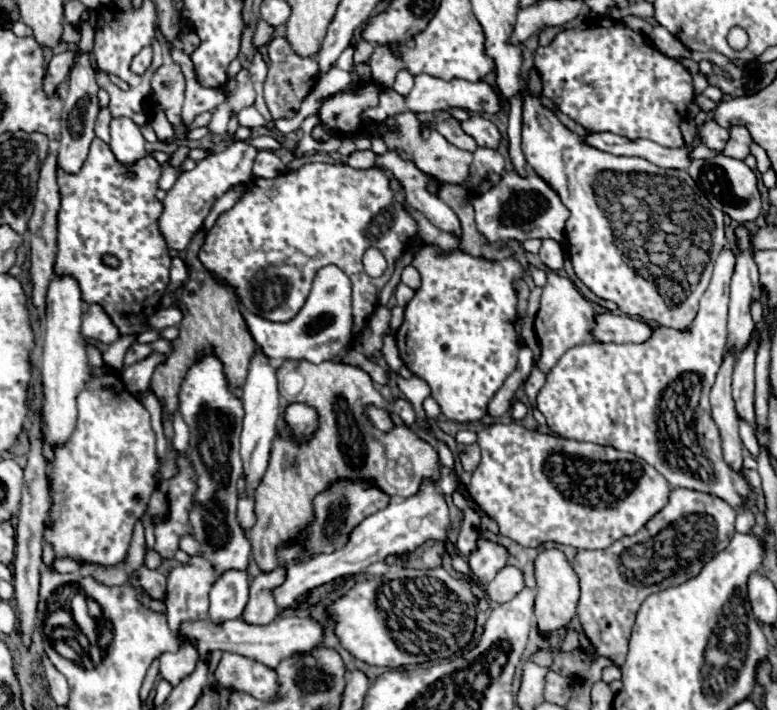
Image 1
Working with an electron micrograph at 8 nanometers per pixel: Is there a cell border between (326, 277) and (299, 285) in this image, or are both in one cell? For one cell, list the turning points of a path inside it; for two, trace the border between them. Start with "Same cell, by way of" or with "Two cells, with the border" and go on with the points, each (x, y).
Two cells, with the border (284, 322), (290, 321), (300, 312), (310, 294), (316, 273), (326, 265), (336, 265), (350, 278), (352, 308)

